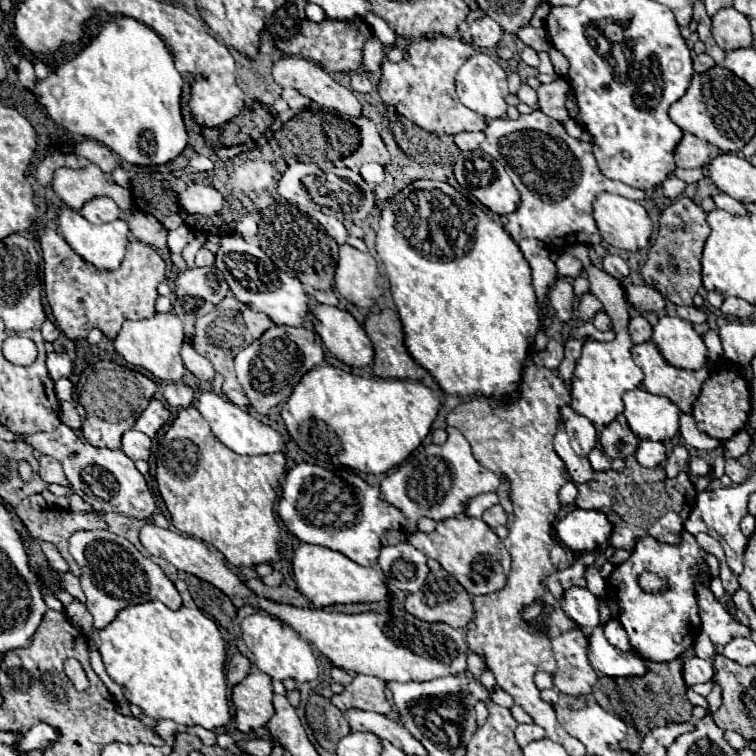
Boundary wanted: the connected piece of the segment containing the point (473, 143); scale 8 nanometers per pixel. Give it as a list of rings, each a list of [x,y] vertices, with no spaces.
[[[459,133],[455,137],[455,145],[461,151],[469,151],[469,149],[477,149],[483,141],[483,133]]]

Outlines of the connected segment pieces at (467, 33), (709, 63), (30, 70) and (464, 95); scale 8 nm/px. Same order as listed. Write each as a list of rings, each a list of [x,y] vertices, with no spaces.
[[[489,15],[475,19],[463,29],[463,39],[481,49],[495,49],[501,41],[501,35],[503,35],[503,29]]]
[[[705,53],[693,55],[693,69],[695,69],[697,73],[703,73],[703,71],[707,71],[707,69],[711,69],[711,67],[715,67],[715,63],[713,63],[713,59],[711,59],[709,55],[705,55]]]
[[[24,57],[21,59],[19,65],[17,65],[17,75],[19,75],[19,81],[21,81],[21,85],[25,89],[33,89],[35,87],[37,79],[35,79],[34,66]]]
[[[477,51],[473,57],[469,57],[461,65],[457,75],[455,75],[455,87],[457,87],[457,95],[459,95],[461,103],[465,107],[469,107],[471,111],[481,113],[487,119],[505,117],[505,111],[507,111],[505,97],[509,93],[509,89],[507,89],[507,73],[493,57],[481,53],[481,51]]]

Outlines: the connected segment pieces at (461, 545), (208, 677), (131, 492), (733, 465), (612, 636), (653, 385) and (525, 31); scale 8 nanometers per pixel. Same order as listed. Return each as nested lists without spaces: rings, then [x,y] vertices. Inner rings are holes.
[[[457,515],[445,521],[437,523],[437,529],[433,533],[415,533],[411,537],[411,543],[423,551],[427,557],[441,563],[441,567],[455,577],[469,595],[487,595],[493,591],[499,591],[507,581],[509,571],[509,553],[503,547],[501,539],[489,529],[489,525],[483,519]]]
[[[161,601],[129,605],[107,627],[97,631],[97,647],[107,675],[121,687],[125,699],[147,717],[171,719],[179,725],[201,725],[205,729],[223,727],[231,719],[225,683],[225,643],[215,621],[205,617],[201,609],[179,607],[173,611]]]
[[[63,423],[57,425],[55,431],[51,433],[33,433],[33,435],[17,433],[17,441],[27,441],[41,455],[55,457],[63,465],[65,475],[73,485],[73,489],[77,491],[77,495],[81,495],[95,509],[113,511],[135,519],[147,519],[149,515],[153,515],[155,499],[147,487],[147,481],[123,451],[93,447],[77,431],[69,429]]]
[[[727,459],[727,461],[725,461],[725,475],[729,475],[735,485],[739,485],[739,483],[745,481],[747,469],[745,469],[737,459]]]
[[[615,619],[607,621],[607,625],[605,625],[605,637],[607,637],[607,641],[609,641],[613,647],[617,647],[617,649],[621,649],[621,651],[629,651],[629,649],[631,649],[625,629],[623,629],[621,623],[615,621]]]
[[[641,343],[641,345],[633,345],[631,347],[631,355],[633,361],[643,369],[645,379],[643,379],[643,387],[653,393],[653,395],[663,395],[667,399],[671,399],[683,413],[691,413],[693,403],[701,391],[703,381],[709,377],[709,367],[701,367],[697,371],[685,371],[685,369],[677,369],[673,365],[669,365],[663,355],[657,351],[657,347],[653,343]]]
[[[531,25],[521,27],[519,33],[517,33],[517,37],[519,37],[527,47],[535,49],[537,53],[539,53],[539,51],[549,51],[549,49],[551,49],[549,35],[547,35],[547,31],[545,31],[543,27],[541,27],[541,29],[535,29],[535,27],[531,27]]]

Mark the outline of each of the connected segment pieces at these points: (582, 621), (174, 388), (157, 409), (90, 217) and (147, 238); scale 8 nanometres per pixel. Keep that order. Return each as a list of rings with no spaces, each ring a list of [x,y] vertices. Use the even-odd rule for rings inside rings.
[[[569,587],[563,593],[561,607],[579,627],[597,627],[601,623],[599,599],[585,587]]]
[[[175,381],[175,383],[165,385],[163,397],[171,407],[181,409],[181,407],[189,407],[191,405],[191,401],[195,399],[195,391],[193,391],[193,387],[185,385],[183,381]]]
[[[151,399],[149,401],[149,407],[141,413],[141,417],[135,421],[135,427],[133,429],[137,429],[137,431],[141,431],[141,433],[145,433],[145,435],[149,435],[151,439],[157,435],[157,431],[165,425],[165,421],[171,417],[171,413],[169,413],[169,409],[161,403],[161,401],[157,401],[157,399]]]
[[[93,197],[83,205],[79,213],[91,223],[105,223],[105,221],[119,219],[119,207],[109,197]]]
[[[137,209],[131,211],[131,217],[129,217],[129,231],[135,239],[147,243],[147,245],[153,245],[157,249],[161,249],[165,255],[169,255],[169,247],[167,247],[167,231],[165,227],[153,217],[153,215],[145,215]]]

